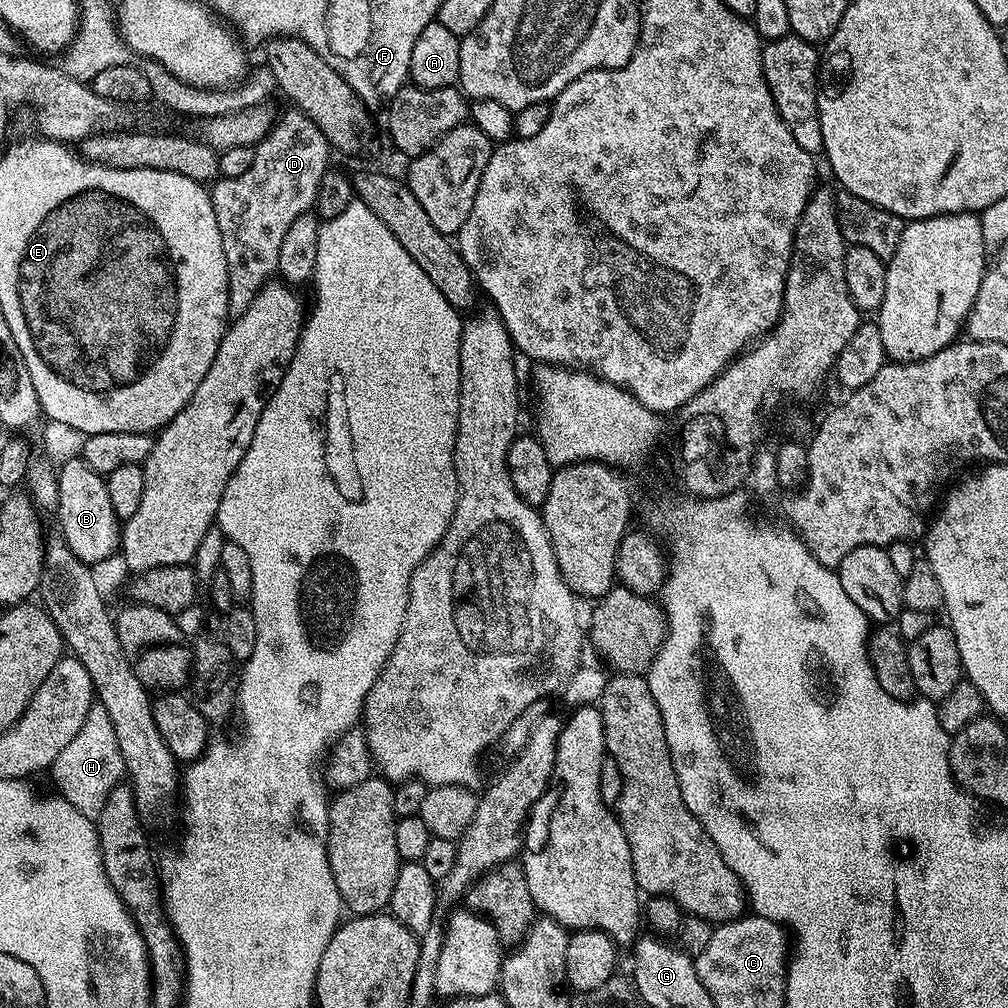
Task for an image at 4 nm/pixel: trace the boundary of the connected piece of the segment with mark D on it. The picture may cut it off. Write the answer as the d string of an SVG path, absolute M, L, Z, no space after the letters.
M289 107L288 112L282 111L275 117L275 124L266 134L264 140L255 145L256 153L254 154L254 163L251 164L250 170L246 170L246 174L240 175L239 178L220 178L211 185L210 195L212 205L214 206L214 218L218 218L218 234L222 234L222 250L226 254L226 270L228 271L228 311L233 317L241 316L250 306L250 302L254 302L257 294L264 289L264 285L269 283L277 275L276 267L278 266L278 250L282 250L282 238L286 238L286 230L290 230L290 225L294 222L294 218L298 218L302 214L313 211L316 203L316 195L318 194L318 186L322 182L322 174L329 171L328 152L330 153L330 145L326 134L322 134L322 130L318 130L318 126L314 126L314 122L310 122L310 118L300 111L299 108Z

